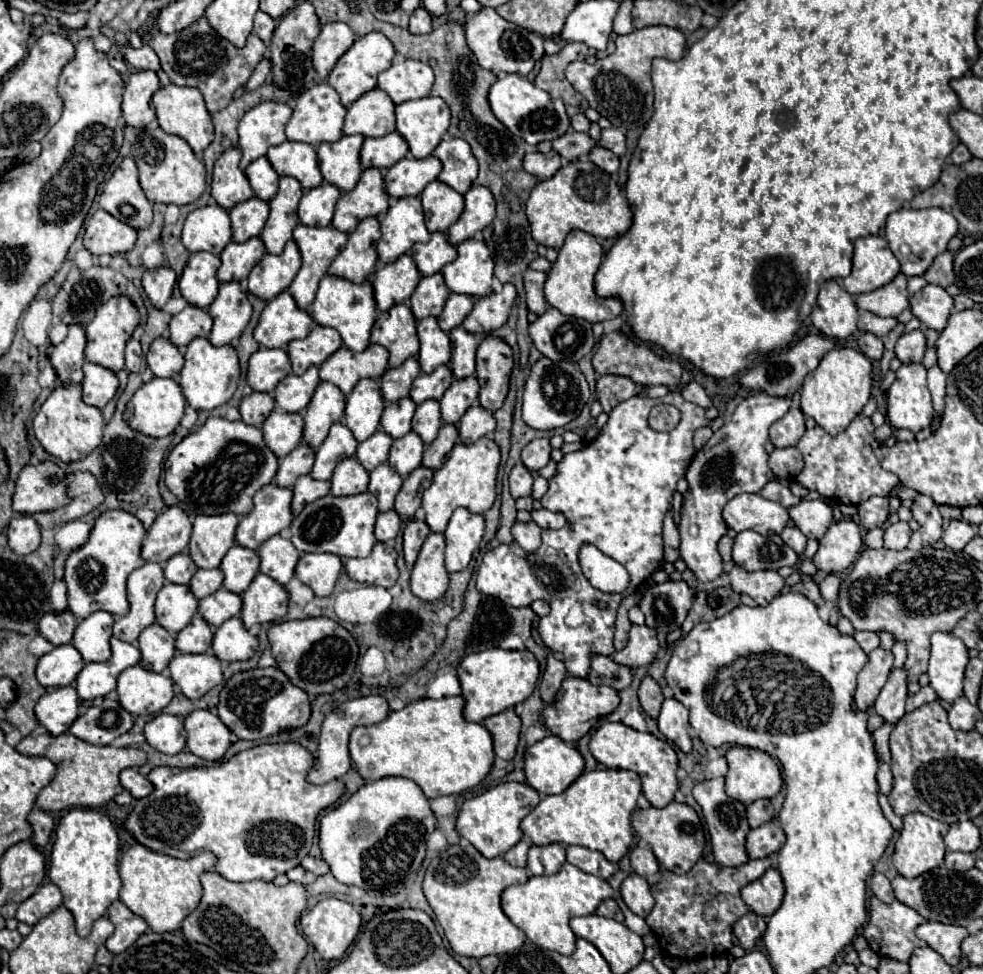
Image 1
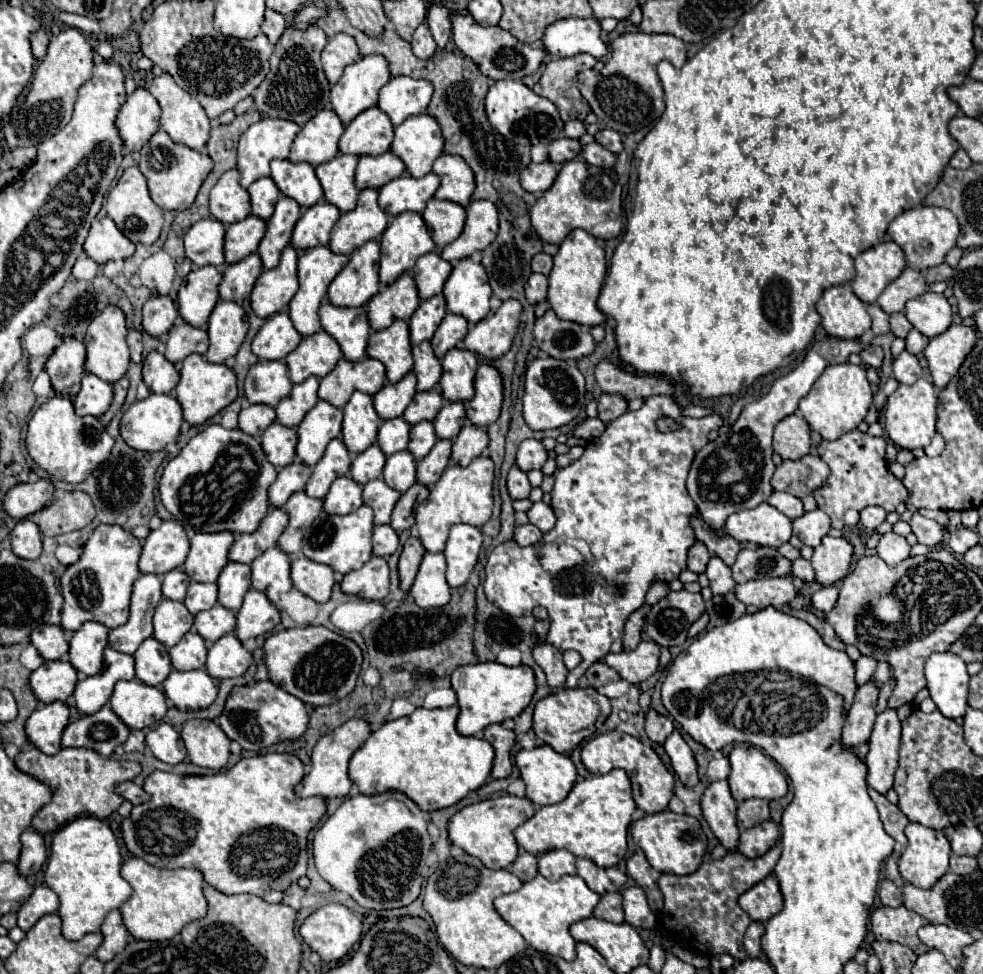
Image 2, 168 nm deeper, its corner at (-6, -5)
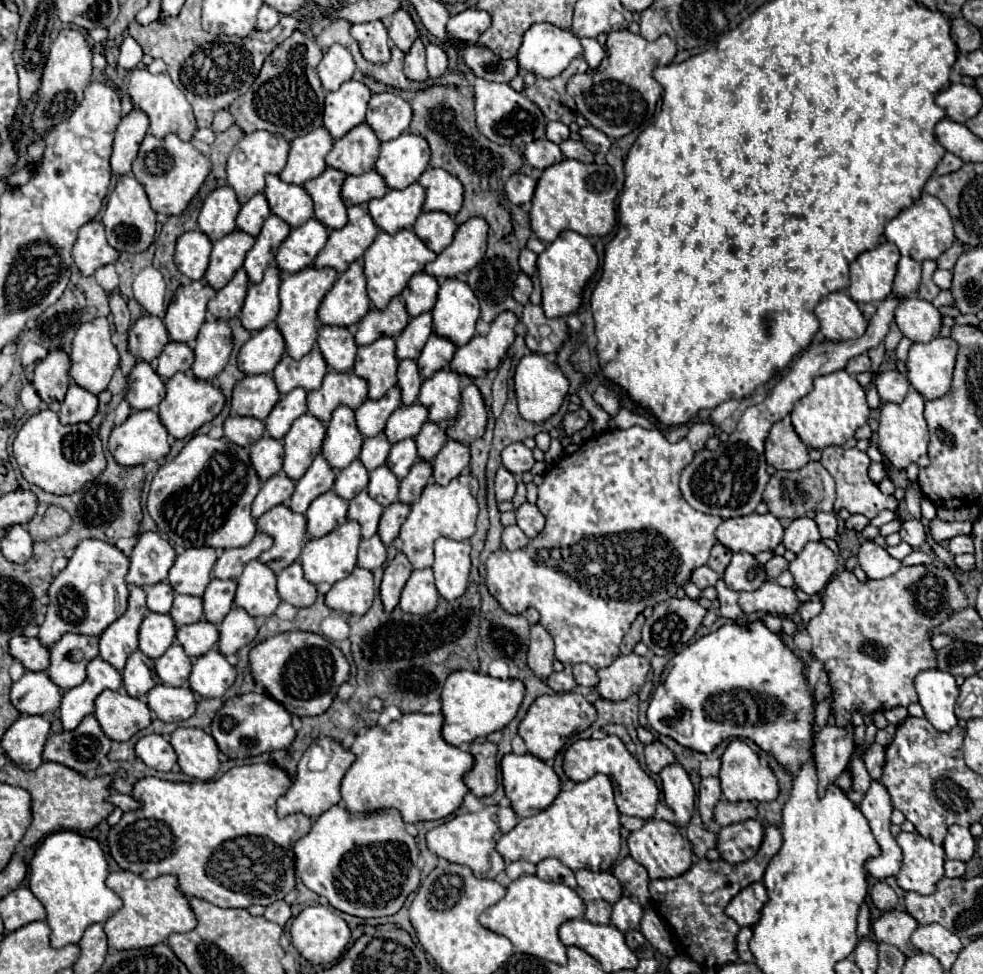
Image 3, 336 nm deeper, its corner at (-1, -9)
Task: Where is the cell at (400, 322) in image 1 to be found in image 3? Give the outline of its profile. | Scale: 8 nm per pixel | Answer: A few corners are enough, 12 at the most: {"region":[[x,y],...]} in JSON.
{"region":[[378,338],[360,346],[354,374],[368,398],[396,386],[396,344]]}

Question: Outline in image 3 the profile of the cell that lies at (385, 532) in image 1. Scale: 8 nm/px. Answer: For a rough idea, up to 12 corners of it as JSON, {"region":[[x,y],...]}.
{"region":[[378,536],[360,542],[358,566],[376,570],[386,562]]}

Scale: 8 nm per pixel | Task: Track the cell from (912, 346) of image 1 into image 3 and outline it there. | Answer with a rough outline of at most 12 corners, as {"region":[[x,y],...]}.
{"region":[[896,370],[882,372],[874,386],[880,400],[900,404],[908,380]]}

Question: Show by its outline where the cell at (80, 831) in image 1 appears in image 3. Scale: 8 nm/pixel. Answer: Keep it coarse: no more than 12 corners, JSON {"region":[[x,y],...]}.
{"region":[[42,840],[28,888],[46,910],[52,948],[122,908],[104,884],[96,840]]}

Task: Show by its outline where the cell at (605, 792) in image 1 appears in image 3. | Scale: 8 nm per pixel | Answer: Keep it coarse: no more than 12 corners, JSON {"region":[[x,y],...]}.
{"region":[[604,774],[560,792],[498,840],[506,862],[552,856],[606,872],[620,812]]}

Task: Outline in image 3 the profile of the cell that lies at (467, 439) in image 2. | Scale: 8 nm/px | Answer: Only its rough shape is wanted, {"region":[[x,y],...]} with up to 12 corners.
{"region":[[448,440],[432,462],[444,486],[468,468],[468,446]]}

